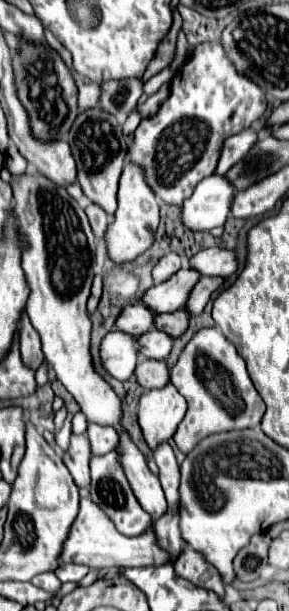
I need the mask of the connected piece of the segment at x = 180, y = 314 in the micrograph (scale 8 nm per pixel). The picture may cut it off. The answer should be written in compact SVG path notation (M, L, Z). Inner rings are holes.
M177 309L175 313L163 313L155 317L155 329L165 331L169 337L179 337L189 325L189 315L185 309Z

